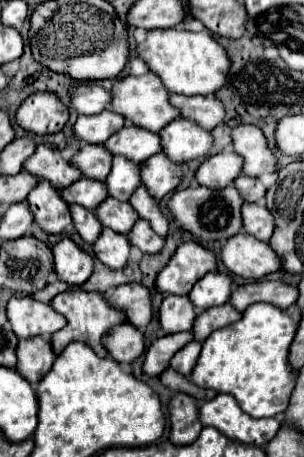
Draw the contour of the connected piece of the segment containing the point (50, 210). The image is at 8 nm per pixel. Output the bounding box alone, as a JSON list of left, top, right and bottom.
[27,180,71,234]

